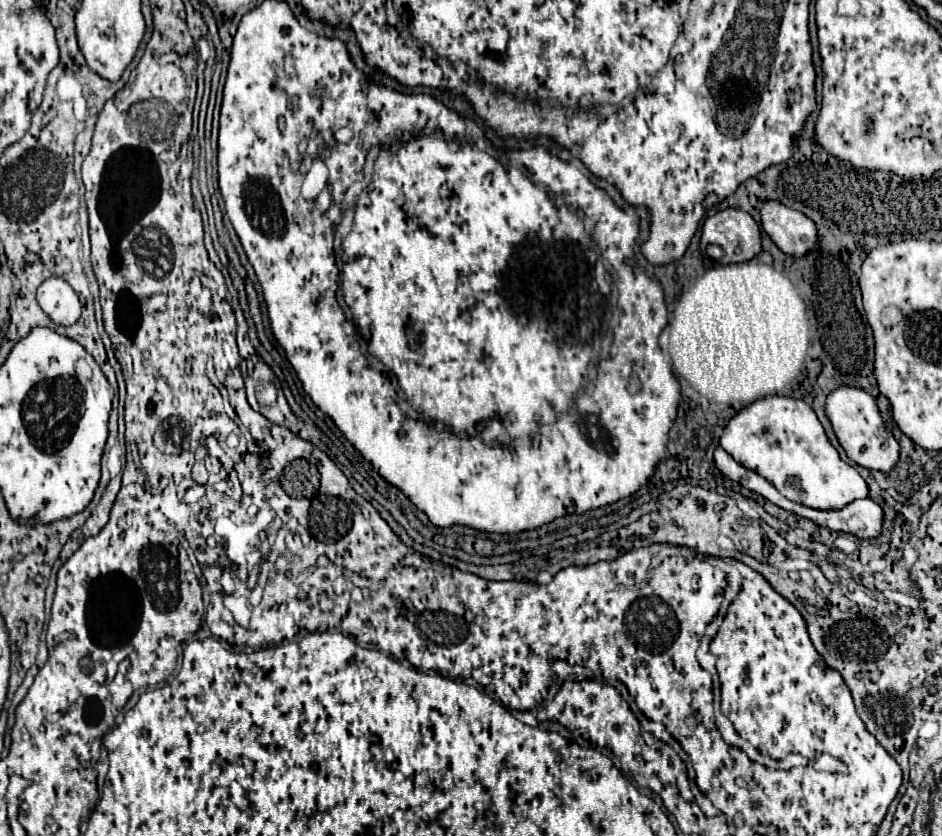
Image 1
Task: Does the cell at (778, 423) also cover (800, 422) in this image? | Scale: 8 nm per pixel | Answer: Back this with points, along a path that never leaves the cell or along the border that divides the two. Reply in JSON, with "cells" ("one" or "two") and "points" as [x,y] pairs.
{"cells":"one","points":[[789,417]]}

